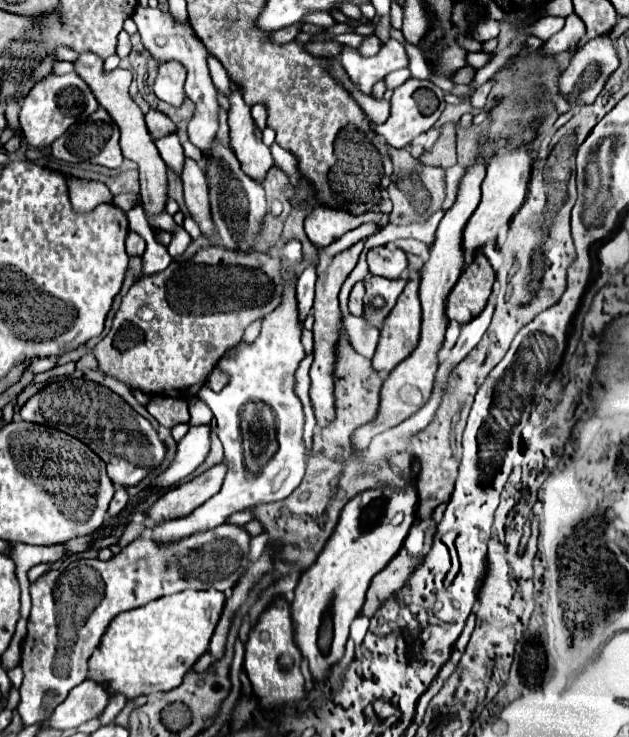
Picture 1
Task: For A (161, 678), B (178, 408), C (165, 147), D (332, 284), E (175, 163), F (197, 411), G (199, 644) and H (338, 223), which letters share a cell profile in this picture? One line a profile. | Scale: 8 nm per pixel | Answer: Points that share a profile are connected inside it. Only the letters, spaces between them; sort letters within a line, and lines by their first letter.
A G
B
C E
D
F
H

